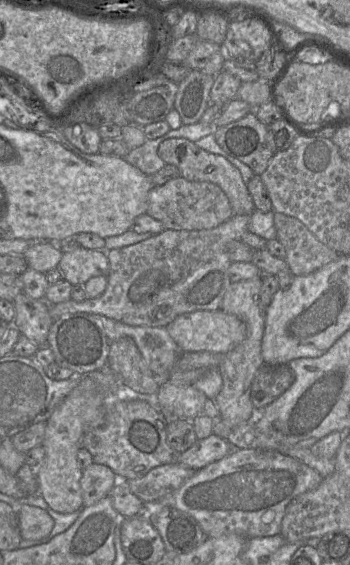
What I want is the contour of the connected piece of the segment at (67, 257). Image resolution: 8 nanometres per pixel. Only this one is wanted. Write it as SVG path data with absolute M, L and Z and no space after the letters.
M81 246L63 253L57 269L71 285L85 285L95 276L107 276L109 259L105 250L91 250Z

